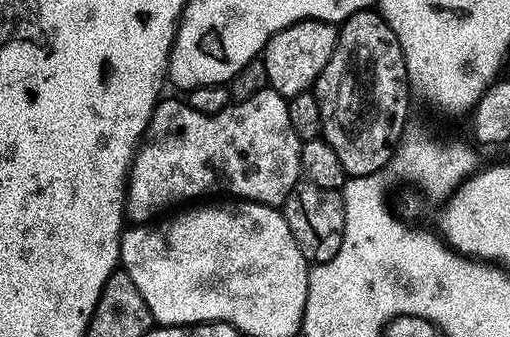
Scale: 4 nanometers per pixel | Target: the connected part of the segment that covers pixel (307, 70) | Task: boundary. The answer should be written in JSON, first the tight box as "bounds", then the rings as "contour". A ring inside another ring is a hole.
{"bounds":[263,18,338,100],"contour":[[[305,18],[271,36],[263,51],[269,86],[286,100],[294,98],[297,94],[312,91],[316,87],[317,77],[327,68],[335,52],[337,32],[338,27],[334,23]]]}

